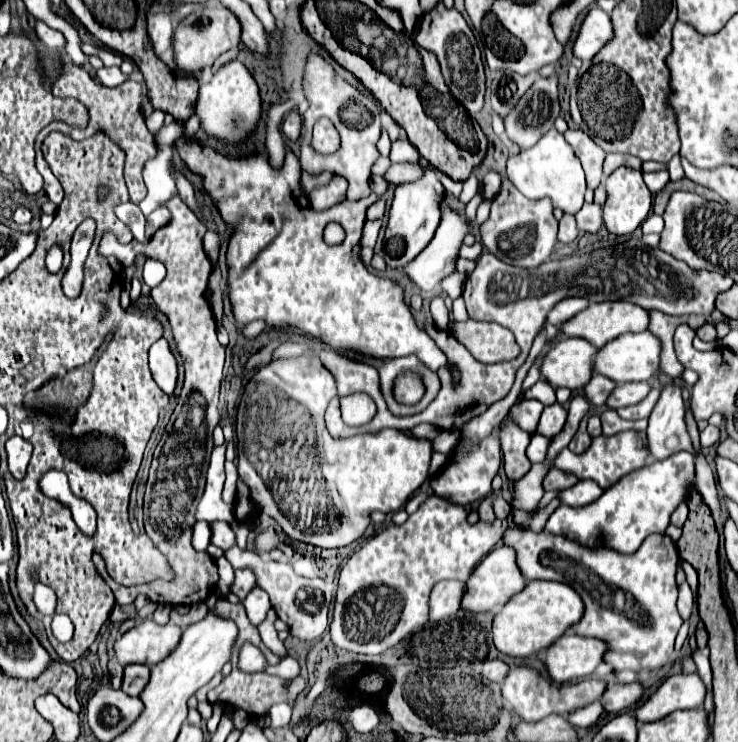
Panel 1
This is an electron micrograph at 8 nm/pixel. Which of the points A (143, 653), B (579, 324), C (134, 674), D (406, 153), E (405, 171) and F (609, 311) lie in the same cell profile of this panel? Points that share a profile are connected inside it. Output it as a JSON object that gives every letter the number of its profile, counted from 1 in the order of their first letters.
{"A":1,"B":2,"C":3,"D":4,"E":5,"F":2}

